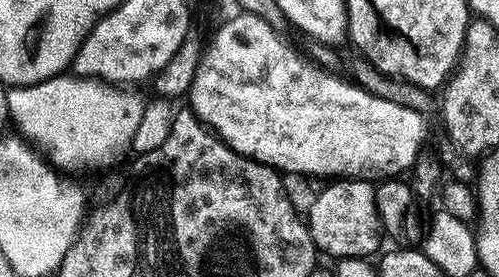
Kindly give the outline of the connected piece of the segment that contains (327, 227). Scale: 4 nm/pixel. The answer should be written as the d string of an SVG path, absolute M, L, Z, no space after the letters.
M351 176L346 180L335 180L332 186L327 186L323 191L320 192L319 195L316 196L315 199L311 202L311 211L308 214L305 214L305 221L309 229L311 229L311 235L313 236L313 240L315 241L315 249L316 251L322 252L323 250L327 254L332 254L332 259L338 260L340 258L367 258L371 256L371 253L374 252L375 249L379 246L379 230L381 234L381 223L379 221L379 205L377 204L377 200L375 199L375 186L372 185L370 181L364 180L359 176Z

